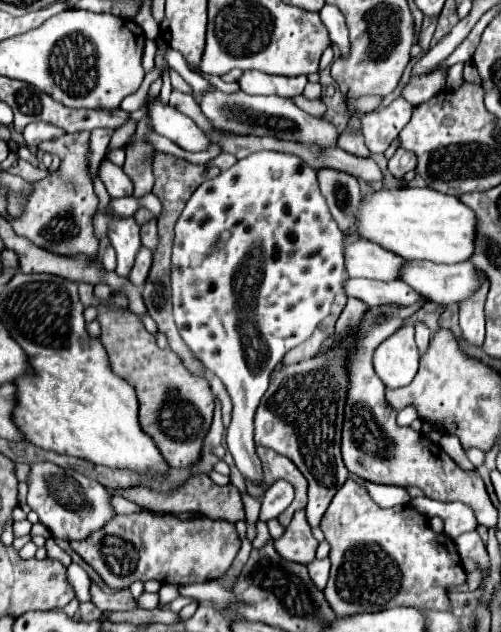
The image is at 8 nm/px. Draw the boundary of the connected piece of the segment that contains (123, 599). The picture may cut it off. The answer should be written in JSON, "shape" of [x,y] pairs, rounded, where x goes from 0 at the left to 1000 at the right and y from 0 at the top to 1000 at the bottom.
{"shape":[[[192,922],[180,926],[180,945],[184,945],[184,954],[204,964],[204,967],[251,967],[251,964],[267,964],[267,945],[255,932],[244,932],[244,935],[232,935],[224,941],[208,938]]]}

